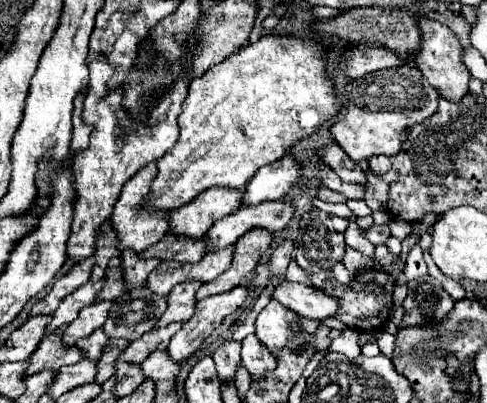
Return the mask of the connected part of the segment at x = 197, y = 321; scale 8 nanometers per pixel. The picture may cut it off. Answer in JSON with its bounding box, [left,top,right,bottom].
[166,285,246,363]

